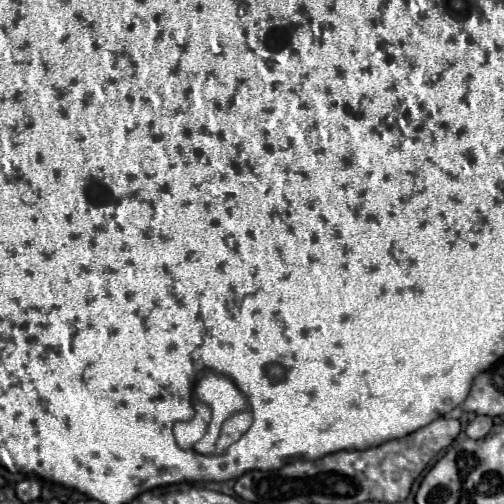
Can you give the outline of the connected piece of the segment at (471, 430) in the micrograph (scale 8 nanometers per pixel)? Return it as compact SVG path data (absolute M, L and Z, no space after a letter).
M476 416L466 428L466 436L472 440L478 440L478 438L484 438L490 432L490 428L492 428L490 416Z

